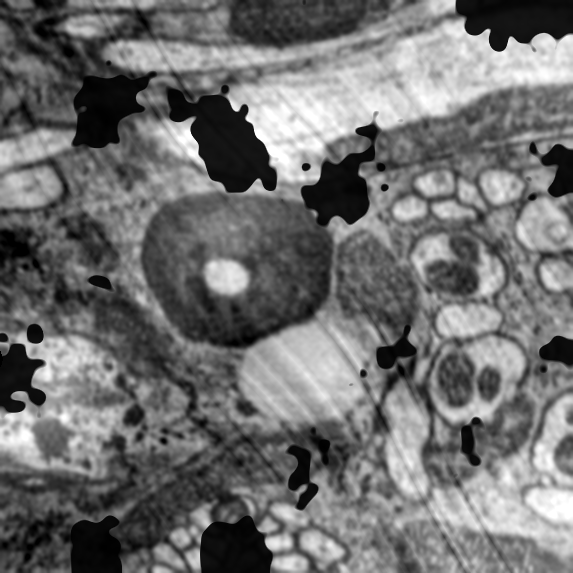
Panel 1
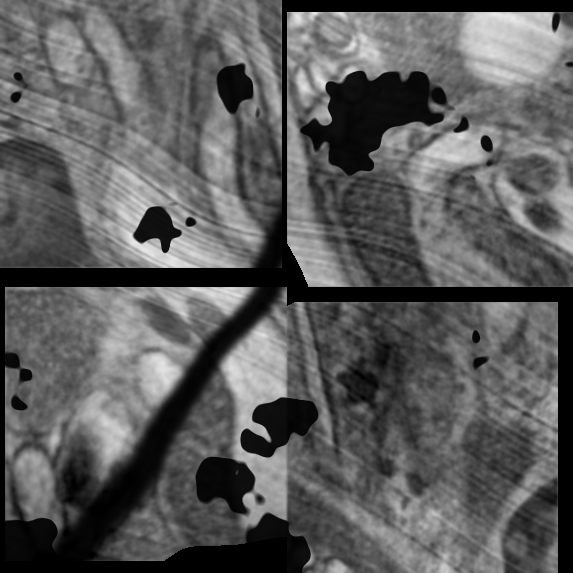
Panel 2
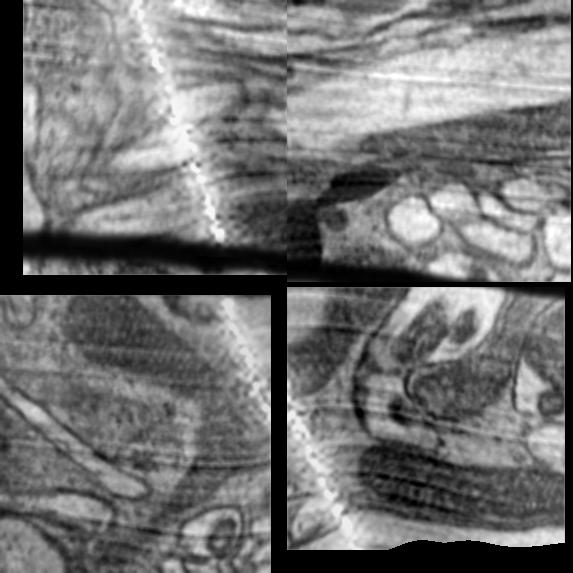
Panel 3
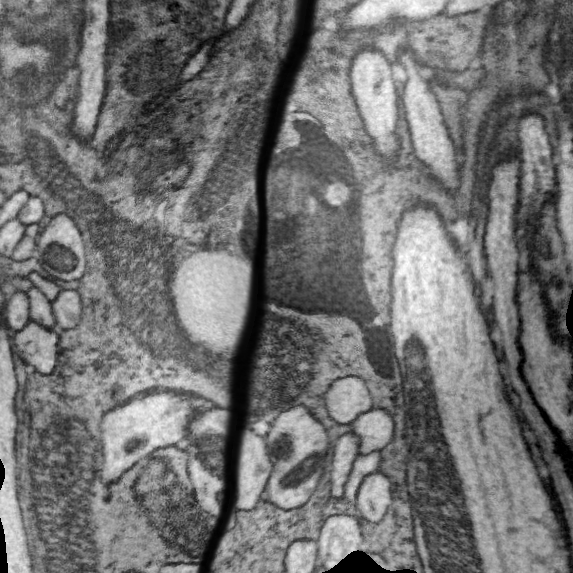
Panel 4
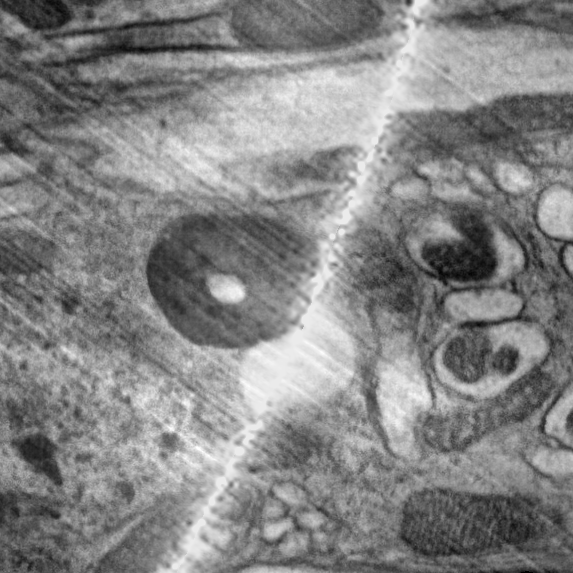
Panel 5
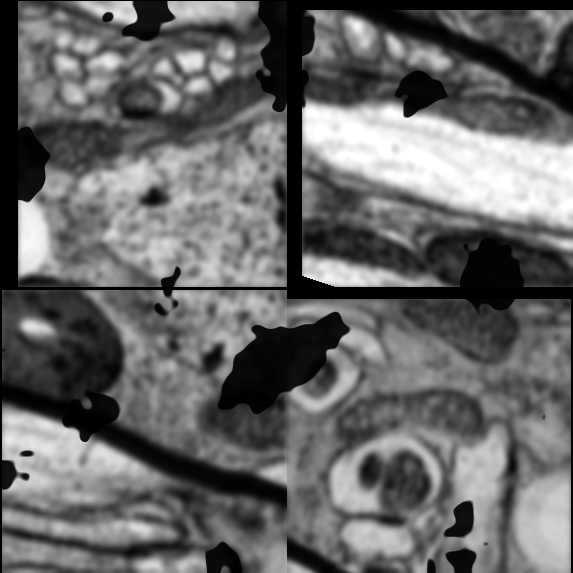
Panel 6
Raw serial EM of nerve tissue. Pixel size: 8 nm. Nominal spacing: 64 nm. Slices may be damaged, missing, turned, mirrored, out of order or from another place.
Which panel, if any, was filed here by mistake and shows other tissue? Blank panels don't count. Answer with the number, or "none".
none

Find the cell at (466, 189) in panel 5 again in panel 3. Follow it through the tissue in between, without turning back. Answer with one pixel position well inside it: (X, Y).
(481, 235)

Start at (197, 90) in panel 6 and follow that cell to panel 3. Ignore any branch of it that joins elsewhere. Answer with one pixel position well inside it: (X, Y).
(174, 569)

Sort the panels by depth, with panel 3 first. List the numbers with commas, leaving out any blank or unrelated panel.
3, 4, 2, 1, 5, 6

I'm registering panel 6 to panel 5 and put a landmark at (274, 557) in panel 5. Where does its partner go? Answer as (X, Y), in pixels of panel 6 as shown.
(116, 33)

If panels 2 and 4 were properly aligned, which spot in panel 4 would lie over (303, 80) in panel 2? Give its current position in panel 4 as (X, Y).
(21, 301)

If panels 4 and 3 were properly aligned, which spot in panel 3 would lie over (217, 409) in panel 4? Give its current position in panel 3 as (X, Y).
(388, 325)

